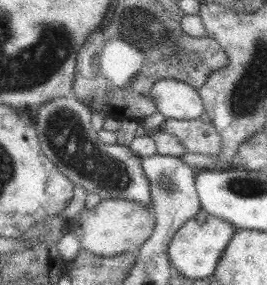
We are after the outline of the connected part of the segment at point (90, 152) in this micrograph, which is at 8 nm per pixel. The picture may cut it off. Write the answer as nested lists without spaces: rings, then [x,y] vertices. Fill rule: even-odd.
[[[72,95],[52,98],[44,102],[33,112],[34,125],[40,144],[39,150],[74,184],[80,186],[86,194],[94,194],[101,199],[124,198],[145,205],[149,204],[149,183],[143,174],[140,157],[128,146],[105,144],[98,139],[96,131],[89,125],[92,109],[81,104]]]

